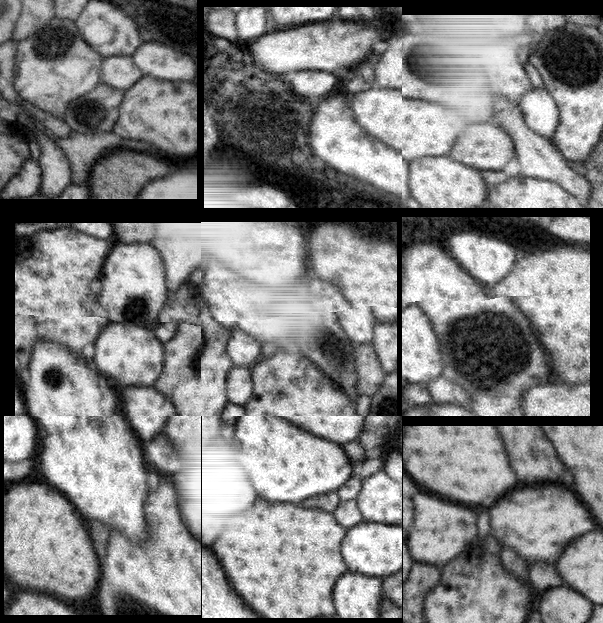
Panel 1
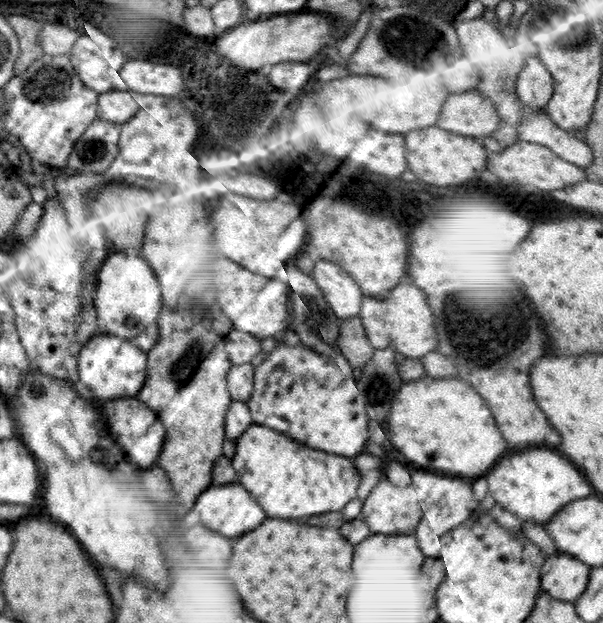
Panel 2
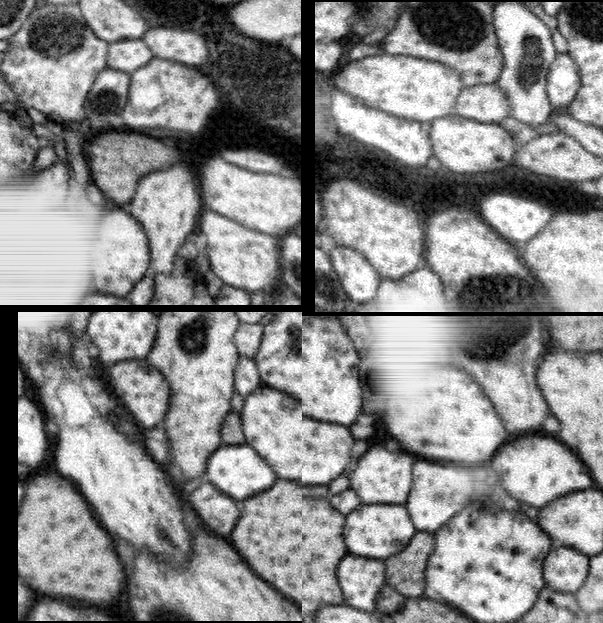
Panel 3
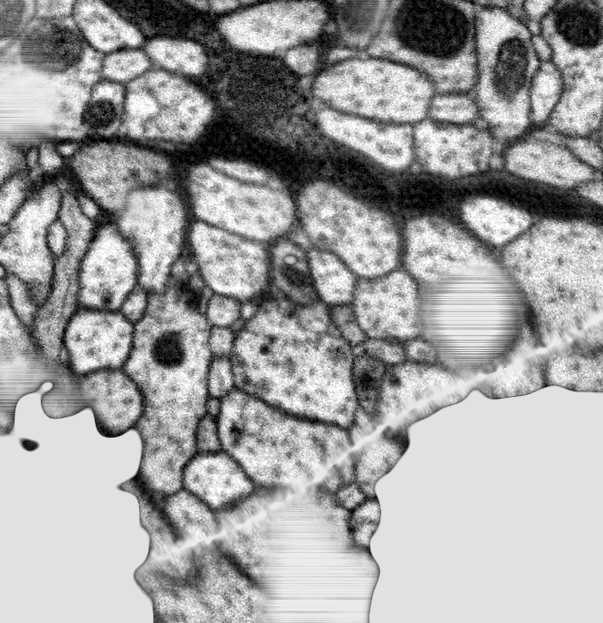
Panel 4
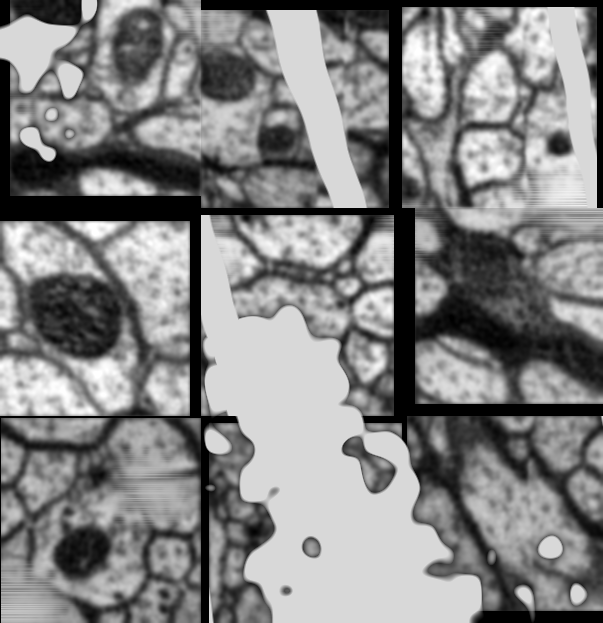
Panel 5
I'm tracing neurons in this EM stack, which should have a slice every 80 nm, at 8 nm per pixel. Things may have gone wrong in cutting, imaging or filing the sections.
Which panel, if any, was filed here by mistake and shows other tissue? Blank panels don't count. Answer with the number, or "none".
none

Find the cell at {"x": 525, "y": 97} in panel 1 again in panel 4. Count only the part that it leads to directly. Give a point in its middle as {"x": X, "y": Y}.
{"x": 546, "y": 87}

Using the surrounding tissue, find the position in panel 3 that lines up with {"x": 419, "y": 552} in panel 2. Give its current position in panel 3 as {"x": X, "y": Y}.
{"x": 410, "y": 522}

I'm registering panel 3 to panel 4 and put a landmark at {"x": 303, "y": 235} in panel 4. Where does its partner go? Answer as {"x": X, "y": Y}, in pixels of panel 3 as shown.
{"x": 322, "y": 233}

